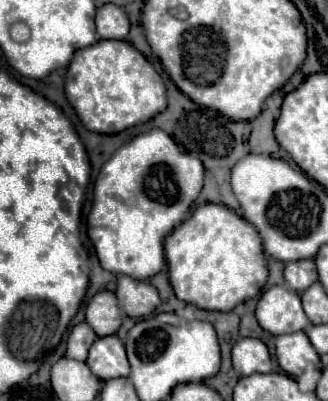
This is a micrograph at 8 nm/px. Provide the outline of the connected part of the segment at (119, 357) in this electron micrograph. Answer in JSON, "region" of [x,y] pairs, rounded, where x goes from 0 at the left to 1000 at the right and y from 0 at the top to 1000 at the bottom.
{"region":[[[360,838],[299,843],[274,868],[262,908],[274,913],[280,933],[305,948],[341,948],[396,933],[384,873]]]}

